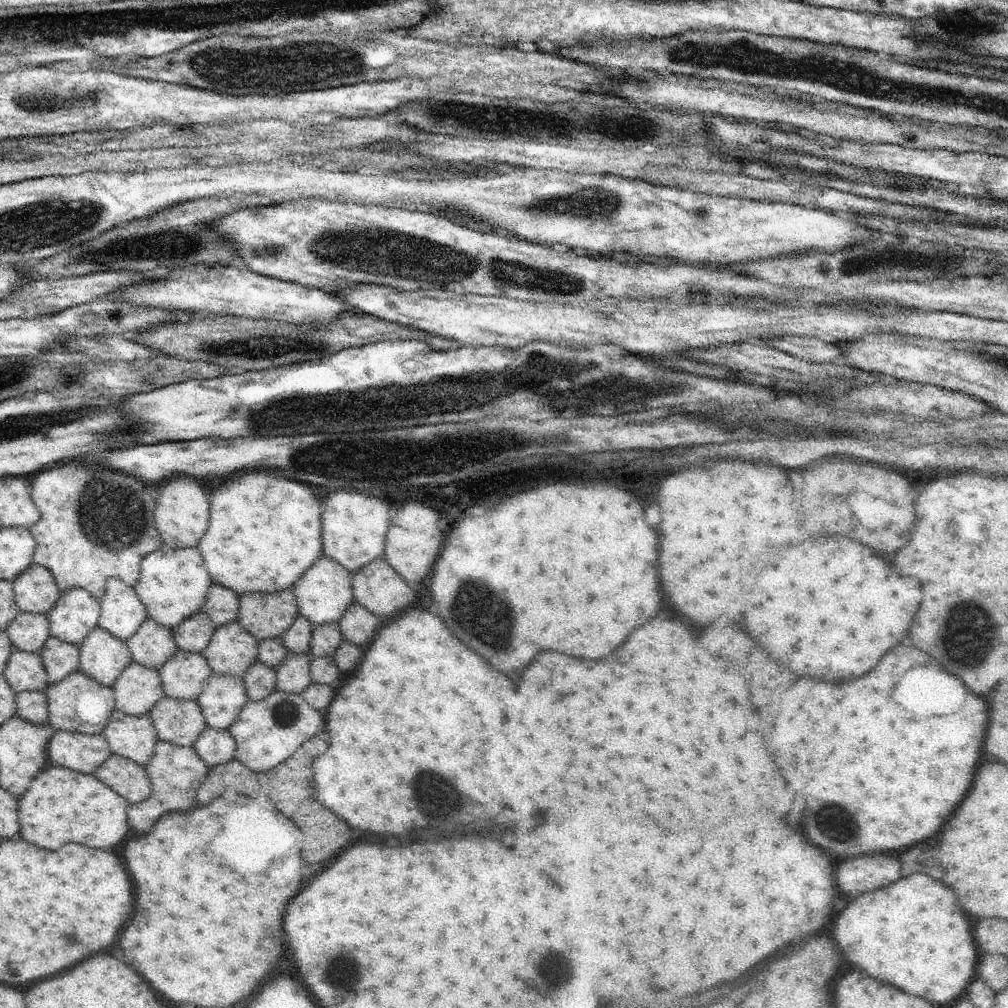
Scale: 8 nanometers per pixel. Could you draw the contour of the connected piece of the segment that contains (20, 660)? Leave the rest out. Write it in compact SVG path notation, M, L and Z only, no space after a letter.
M12 653L3 674L15 694L23 691L42 692L49 687L41 654Z

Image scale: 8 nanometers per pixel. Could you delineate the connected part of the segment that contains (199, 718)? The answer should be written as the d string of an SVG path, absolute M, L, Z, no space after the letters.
M162 696L149 712L159 740L176 746L193 746L207 727L196 700Z

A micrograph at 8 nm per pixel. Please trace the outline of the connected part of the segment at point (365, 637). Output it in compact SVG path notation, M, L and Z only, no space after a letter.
M353 602L339 620L339 626L346 640L366 647L382 627L381 619L366 610L362 604Z

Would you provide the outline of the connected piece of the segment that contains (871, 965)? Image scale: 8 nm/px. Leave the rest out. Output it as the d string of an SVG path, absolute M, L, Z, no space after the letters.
M911 874L888 888L857 897L844 908L844 912L838 912L832 934L842 950L842 958L852 964L852 968L862 970L900 992L924 998L938 1006L953 1005L964 997L967 986L976 978L976 966L981 957L972 940L970 924L956 904L956 898L944 884L934 882L926 874Z

